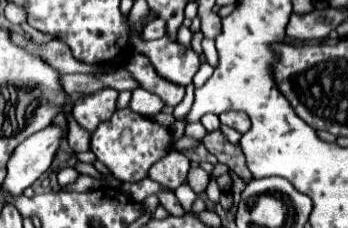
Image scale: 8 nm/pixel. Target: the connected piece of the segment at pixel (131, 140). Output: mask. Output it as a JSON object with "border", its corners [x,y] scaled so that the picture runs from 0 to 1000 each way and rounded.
{"border":[[[374,474],[339,482],[316,526],[293,535],[264,588],[264,667],[276,693],[316,737],[316,754],[345,798],[402,798],[425,772],[425,737],[477,684],[477,640],[489,623],[483,561],[431,535],[420,509],[379,491]]]}

